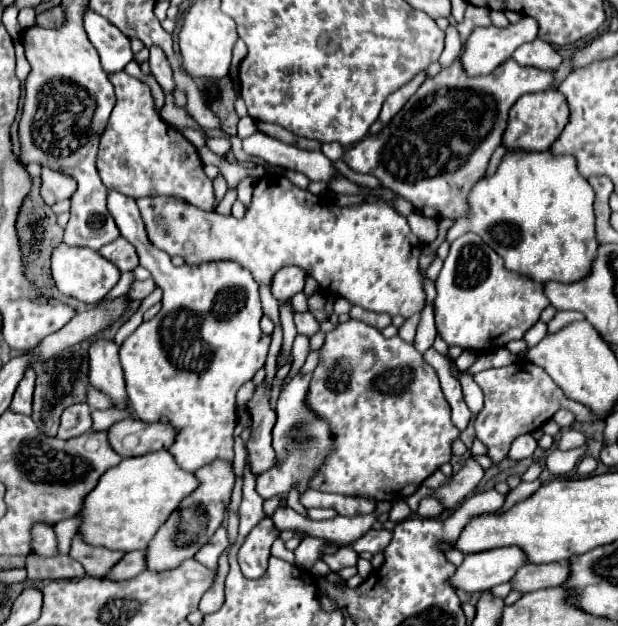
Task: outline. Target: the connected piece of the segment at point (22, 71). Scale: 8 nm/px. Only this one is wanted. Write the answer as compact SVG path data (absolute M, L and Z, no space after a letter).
M16 41L16 77L20 81L26 81L28 73L30 73L30 65L28 65L28 61L24 57L24 47L22 47L20 41Z

